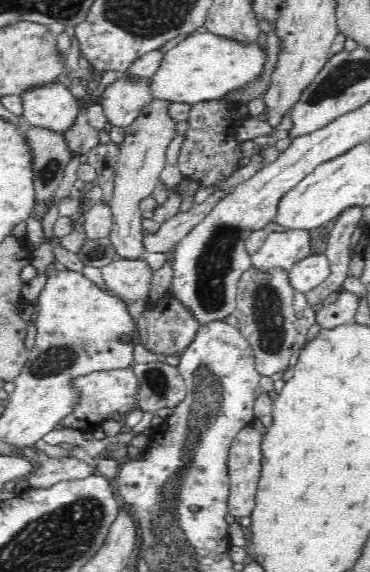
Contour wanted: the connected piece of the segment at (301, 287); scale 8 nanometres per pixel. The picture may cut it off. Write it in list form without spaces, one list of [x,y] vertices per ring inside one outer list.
[[[310,253],[292,264],[287,271],[287,282],[292,289],[303,294],[324,281],[329,271],[329,261],[324,253]]]

